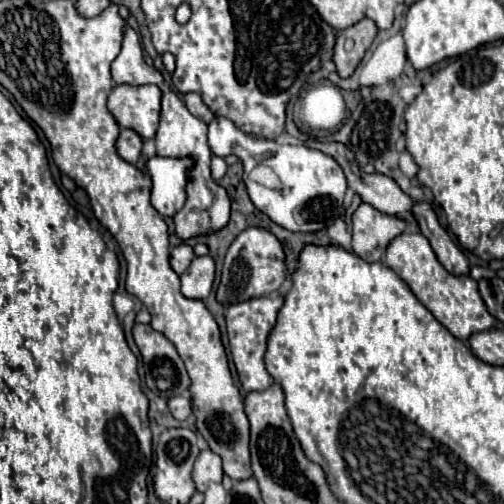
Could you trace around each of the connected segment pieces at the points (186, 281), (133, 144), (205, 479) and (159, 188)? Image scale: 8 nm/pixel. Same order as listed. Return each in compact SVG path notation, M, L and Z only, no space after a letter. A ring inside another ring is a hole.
M201 256L191 262L191 266L179 276L181 294L191 300L205 300L211 294L215 280L215 262L211 256Z
M121 128L115 148L117 148L117 154L119 154L125 162L135 164L135 162L139 160L141 146L143 146L143 142L141 142L141 138L137 136L137 132L127 130L127 128Z
M211 448L201 450L193 468L193 482L197 484L197 490L205 492L211 482L221 482L221 478L223 478L223 466L219 454L211 452Z
M153 156L147 160L147 174L151 176L151 204L163 216L175 216L187 200L189 172L195 168L191 156L183 158L163 158Z

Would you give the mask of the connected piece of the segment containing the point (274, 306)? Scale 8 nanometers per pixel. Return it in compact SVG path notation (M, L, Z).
M271 294L261 298L251 298L245 302L237 302L227 306L225 322L227 322L227 336L229 336L229 350L239 374L239 382L245 392L253 390L265 390L273 384L271 374L265 368L265 352L267 352L267 338L271 334L271 328L277 322L279 308L283 308L283 296Z

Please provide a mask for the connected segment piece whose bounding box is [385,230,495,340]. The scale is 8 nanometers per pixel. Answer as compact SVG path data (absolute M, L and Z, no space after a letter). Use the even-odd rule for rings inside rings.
M407 230L391 240L385 252L385 264L399 274L413 294L431 310L431 314L459 340L467 340L471 334L489 330L495 318L487 312L487 306L479 294L479 286L471 276L451 276L437 260L429 240L421 232Z

